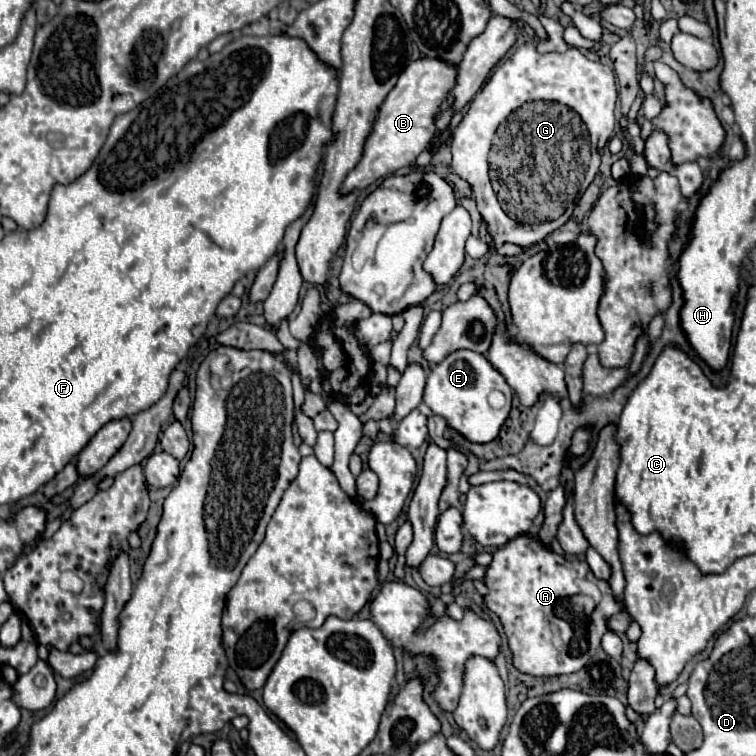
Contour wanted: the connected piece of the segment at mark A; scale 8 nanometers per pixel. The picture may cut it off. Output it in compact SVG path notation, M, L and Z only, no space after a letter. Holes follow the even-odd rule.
M536 536L514 538L514 542L508 542L506 546L494 550L492 562L486 566L484 584L488 588L488 594L484 596L484 604L502 622L512 652L514 668L530 676L560 676L560 674L572 674L582 670L600 648L600 638L608 630L606 620L622 610L622 606L610 594L610 586L606 586L606 580L594 578L590 566L584 560L576 560L576 558L568 560L552 552ZM584 580L594 584L596 590L600 592L596 594L596 606L584 606L582 602Z

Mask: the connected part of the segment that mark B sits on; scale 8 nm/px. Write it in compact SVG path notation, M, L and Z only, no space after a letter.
M422 58L412 62L398 78L396 86L390 90L386 100L380 106L378 118L370 136L366 138L362 160L342 182L340 194L350 194L354 190L366 190L372 182L394 174L396 170L410 166L416 156L428 146L428 140L434 134L434 114L444 102L446 94L454 86L454 66L446 66L434 58Z

